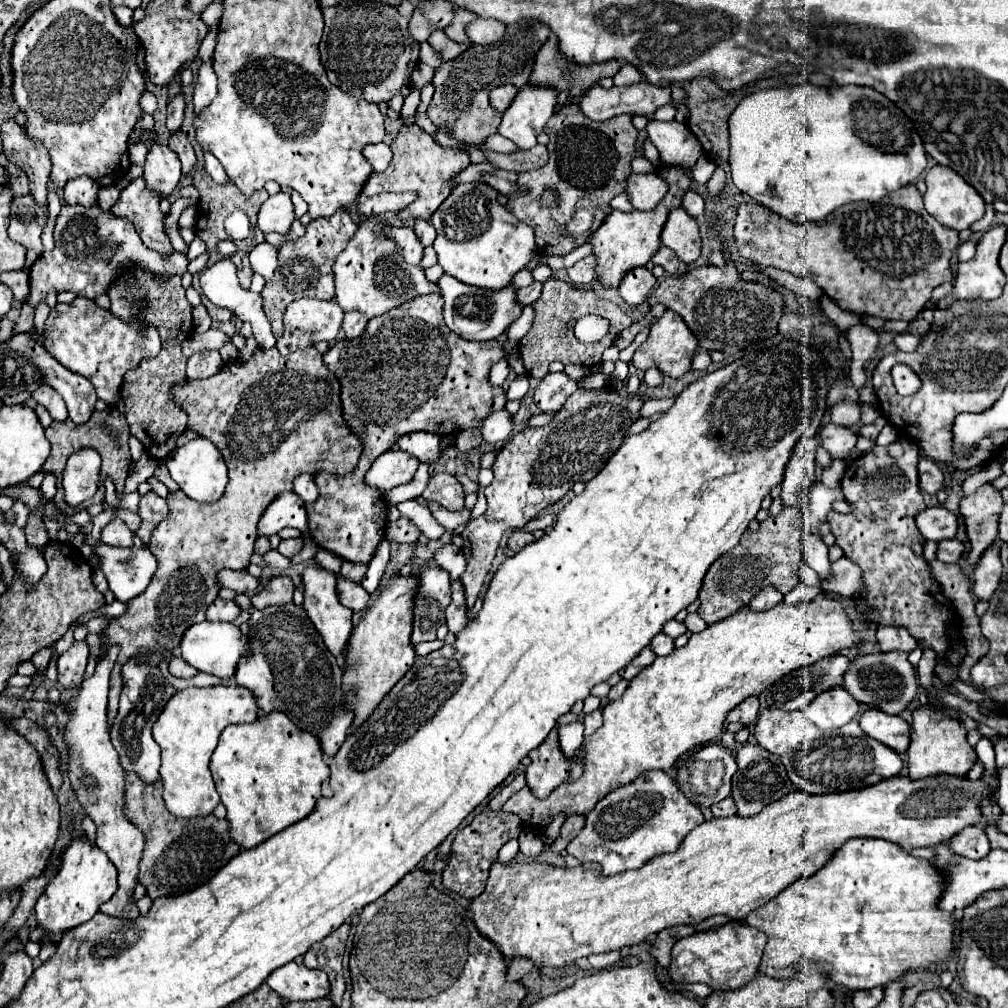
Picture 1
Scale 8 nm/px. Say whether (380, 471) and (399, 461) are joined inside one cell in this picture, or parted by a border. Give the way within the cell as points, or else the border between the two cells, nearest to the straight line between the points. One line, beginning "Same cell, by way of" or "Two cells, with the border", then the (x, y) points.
Same cell, by way of (389, 463)

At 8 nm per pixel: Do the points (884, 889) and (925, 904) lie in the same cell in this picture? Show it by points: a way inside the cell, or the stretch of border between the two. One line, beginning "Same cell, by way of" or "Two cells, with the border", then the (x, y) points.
Same cell, by way of (905, 887)

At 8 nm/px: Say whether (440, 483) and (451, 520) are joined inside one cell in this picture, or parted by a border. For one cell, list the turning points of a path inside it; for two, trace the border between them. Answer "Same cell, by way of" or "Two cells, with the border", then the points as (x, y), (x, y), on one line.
Two cells, with the border (427, 503), (436, 502), (441, 504), (442, 507), (447, 508), (447, 510), (452, 511), (461, 510), (461, 508), (465, 507)

